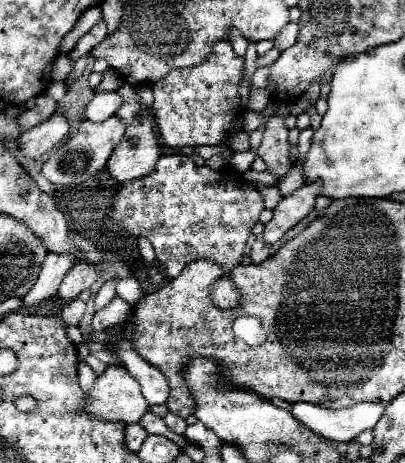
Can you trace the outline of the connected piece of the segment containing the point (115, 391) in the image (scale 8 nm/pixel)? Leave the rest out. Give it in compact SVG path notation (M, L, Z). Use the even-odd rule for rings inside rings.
M118 364L108 366L86 396L86 412L98 420L122 420L134 424L148 412L148 408L150 404L144 400L140 384Z

